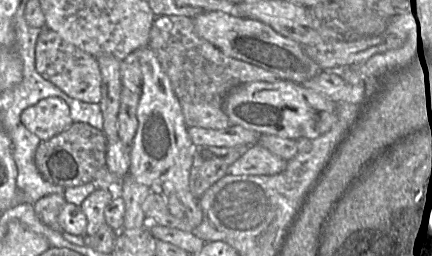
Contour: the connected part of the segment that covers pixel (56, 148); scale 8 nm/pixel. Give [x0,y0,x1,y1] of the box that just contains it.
[35,123,108,189]

